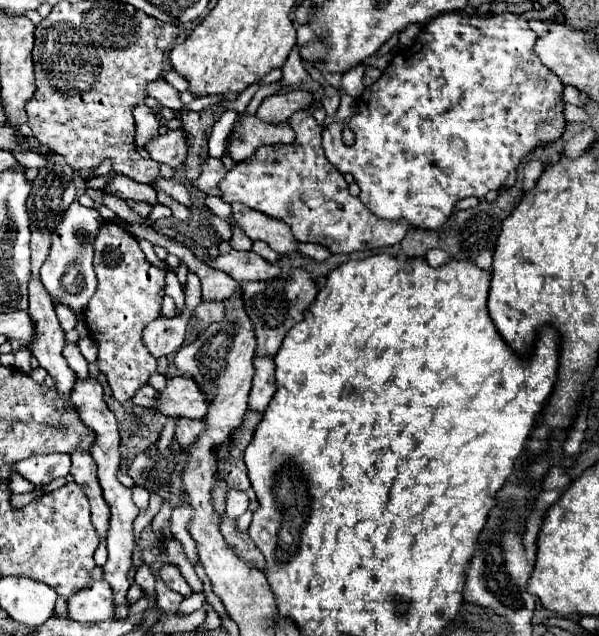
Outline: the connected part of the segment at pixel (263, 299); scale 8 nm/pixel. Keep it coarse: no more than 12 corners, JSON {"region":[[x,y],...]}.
{"region":[[306,270],[244,282],[254,356],[276,356],[318,290]]}

